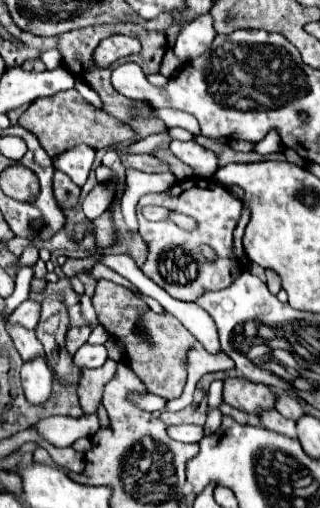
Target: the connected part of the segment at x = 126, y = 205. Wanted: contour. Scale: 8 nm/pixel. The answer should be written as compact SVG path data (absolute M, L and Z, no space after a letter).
M127 169L127 191L121 199L121 209L125 223L129 231L137 231L137 217L135 217L135 205L141 195L151 191L165 191L171 185L175 185L177 179L173 173L143 173L137 169Z

